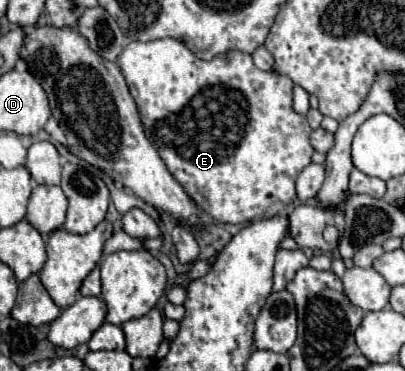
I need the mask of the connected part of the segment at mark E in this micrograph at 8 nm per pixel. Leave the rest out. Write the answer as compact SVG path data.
M155 39L155 41L131 41L125 51L119 55L119 69L129 85L129 91L137 103L145 133L149 137L149 141L157 147L161 159L165 161L167 169L171 171L171 175L183 185L183 189L187 191L187 195L205 211L209 213L215 221L223 221L223 223L247 223L247 221L255 221L265 217L267 209L275 203L283 203L289 205L295 199L295 179L299 175L299 171L303 171L309 163L311 163L311 155L313 155L313 147L309 143L309 135L311 135L311 127L307 123L307 117L299 115L293 111L293 81L287 75L279 75L275 71L261 71L255 67L251 55L241 53L241 51L229 51L225 55L217 55L217 59L211 61L203 61L197 59L197 55L193 55L181 41L177 39Z

